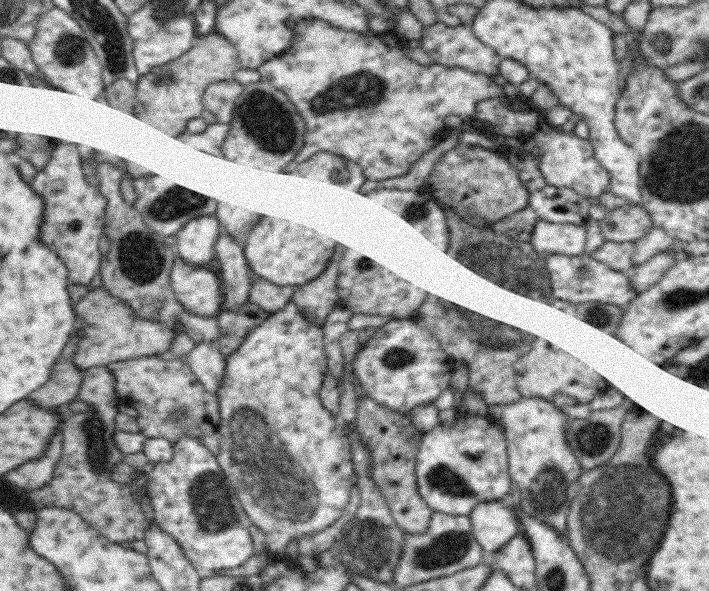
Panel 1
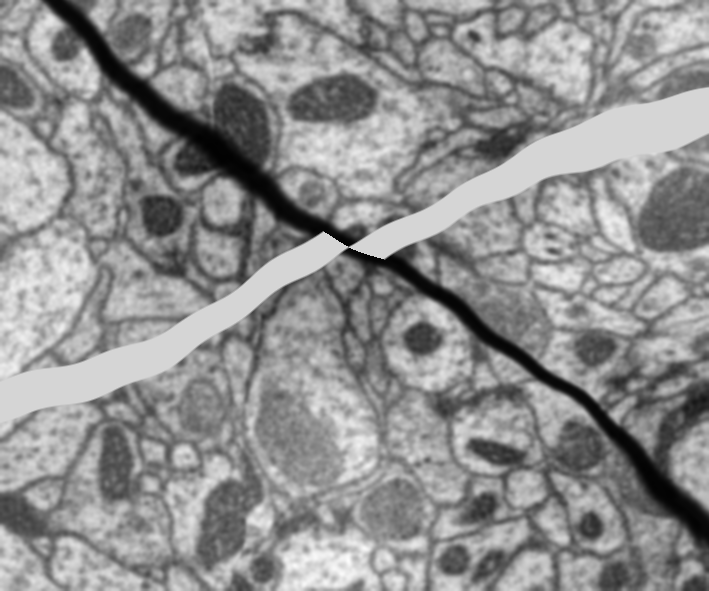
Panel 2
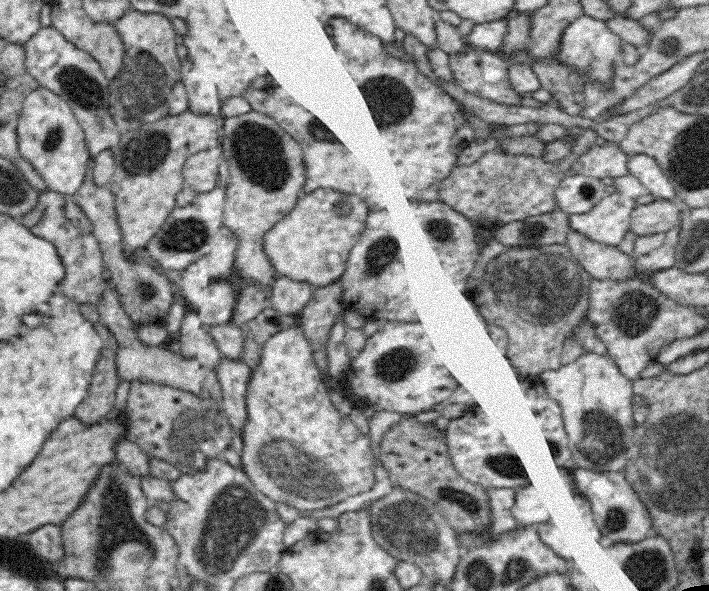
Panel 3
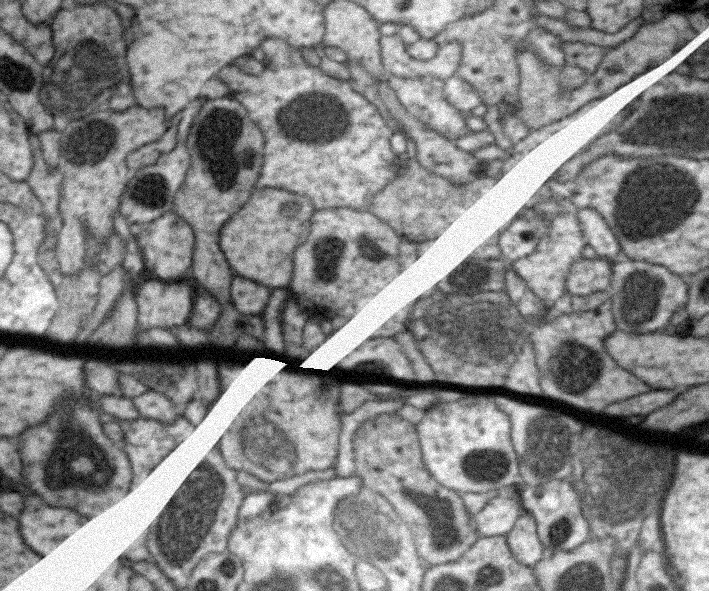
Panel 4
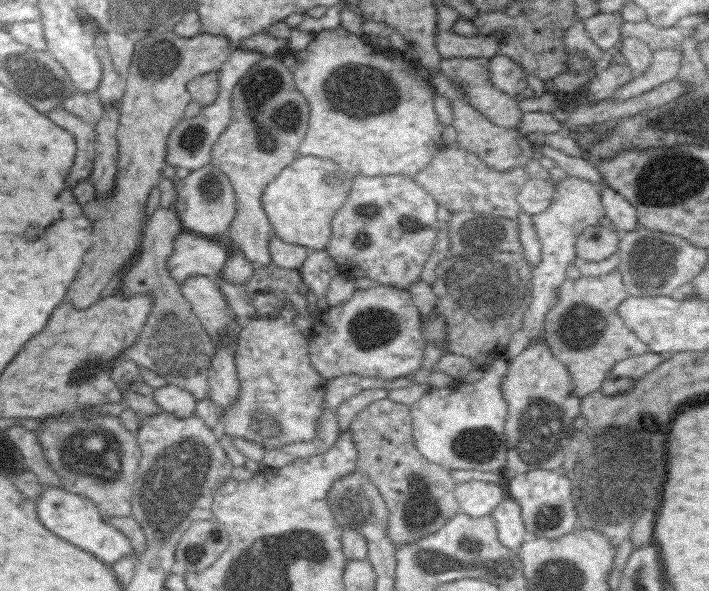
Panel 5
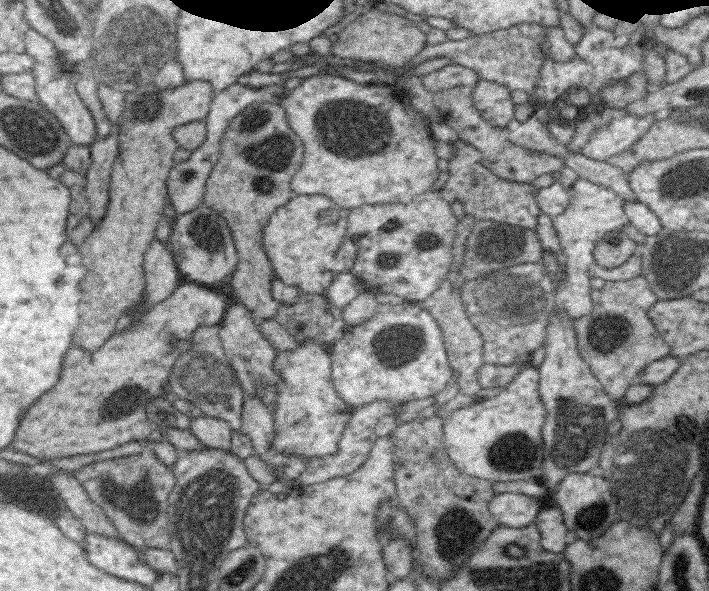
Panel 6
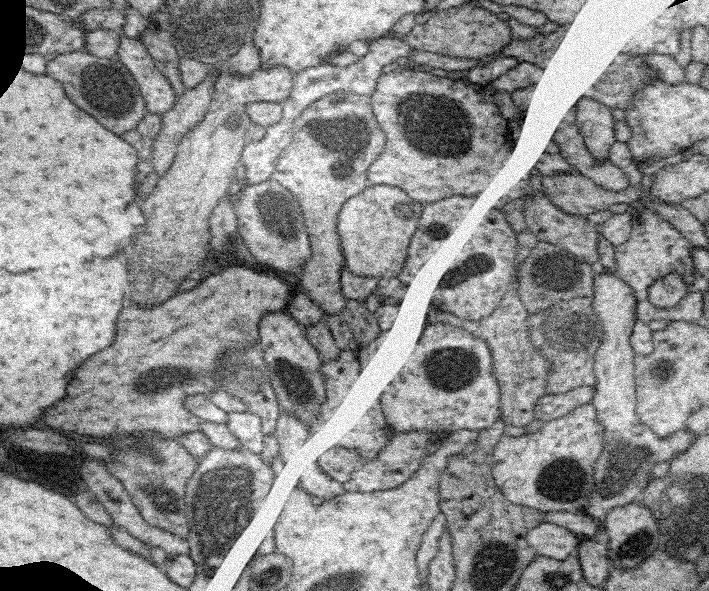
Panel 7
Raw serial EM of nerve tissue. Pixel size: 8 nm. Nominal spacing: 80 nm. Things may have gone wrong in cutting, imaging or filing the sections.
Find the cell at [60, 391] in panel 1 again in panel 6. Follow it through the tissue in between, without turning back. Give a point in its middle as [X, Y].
[114, 255]

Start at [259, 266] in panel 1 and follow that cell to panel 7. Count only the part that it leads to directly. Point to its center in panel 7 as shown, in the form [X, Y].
[377, 228]

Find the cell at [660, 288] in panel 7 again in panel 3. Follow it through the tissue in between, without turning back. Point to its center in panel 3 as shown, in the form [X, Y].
[660, 216]

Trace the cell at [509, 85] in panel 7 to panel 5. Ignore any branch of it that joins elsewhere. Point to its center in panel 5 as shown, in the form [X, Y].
[450, 45]

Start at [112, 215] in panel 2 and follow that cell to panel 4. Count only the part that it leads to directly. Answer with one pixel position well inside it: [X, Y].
[29, 233]

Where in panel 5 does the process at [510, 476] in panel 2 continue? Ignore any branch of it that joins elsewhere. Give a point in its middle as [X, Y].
[477, 498]

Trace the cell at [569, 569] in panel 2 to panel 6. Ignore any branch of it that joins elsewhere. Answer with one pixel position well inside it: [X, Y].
[615, 577]

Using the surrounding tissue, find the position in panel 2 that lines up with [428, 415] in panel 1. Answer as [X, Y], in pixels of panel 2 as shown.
[458, 395]

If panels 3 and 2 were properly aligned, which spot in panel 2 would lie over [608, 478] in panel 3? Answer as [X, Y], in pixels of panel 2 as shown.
[586, 480]

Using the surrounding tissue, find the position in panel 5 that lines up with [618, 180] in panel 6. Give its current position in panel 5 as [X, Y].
[600, 177]

